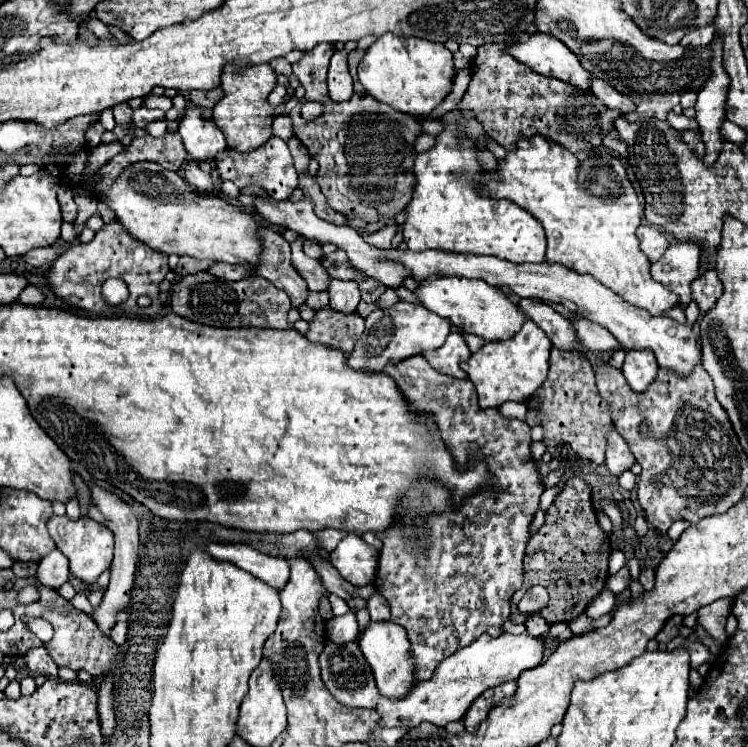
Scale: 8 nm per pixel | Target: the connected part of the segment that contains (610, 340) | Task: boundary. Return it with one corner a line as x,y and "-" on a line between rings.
576,315
576,319
572,323
576,325
576,335
580,337
580,343
586,349
600,351
600,353
608,353
608,351
620,349
620,343
616,341
616,337
612,337
608,333
608,329
604,329
602,325
596,325
596,323
588,321
582,315

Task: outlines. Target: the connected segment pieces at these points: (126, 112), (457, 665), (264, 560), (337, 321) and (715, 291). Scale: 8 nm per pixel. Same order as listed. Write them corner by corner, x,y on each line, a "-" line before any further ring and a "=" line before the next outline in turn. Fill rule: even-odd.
120,103
112,111
114,111
114,119
118,125
128,125
128,127
134,125
132,123
132,107
128,103
=
504,633
500,637
482,635
464,649
458,649
454,655
440,661
432,679
416,681
410,691
400,699
382,699
376,705
380,713
380,727
416,727
424,721
444,727
450,721
460,721
472,701
482,695
488,687
496,687
506,681
514,681
522,671
540,665
544,657
544,641
528,633
512,635
=
220,545
220,551
210,549
210,553
220,561
230,561
238,565
240,569
266,581
268,585
274,585
276,589
282,589
288,583
290,565
288,565
288,559
284,557
272,557
246,545
240,545
240,547
=
330,307
316,311
314,319
308,321
308,341
324,343
344,353
352,353
356,341
364,333
364,319
358,313
340,313
=
716,269
704,271
694,283
692,283
692,299
698,303
702,311
708,311
714,307
716,299
722,295
722,281
716,273

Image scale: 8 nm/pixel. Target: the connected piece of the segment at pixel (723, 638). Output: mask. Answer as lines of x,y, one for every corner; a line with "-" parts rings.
724,597
724,599
718,599
714,603
710,603
706,609
700,609
698,611
698,623
720,643
724,645
728,641
728,635
726,635
726,619
730,615
730,609
732,609
732,599
730,597

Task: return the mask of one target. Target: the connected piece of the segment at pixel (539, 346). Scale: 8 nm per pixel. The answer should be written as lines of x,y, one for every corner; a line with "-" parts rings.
526,319
522,329
514,337
506,341
490,341
482,349
472,353
462,369
468,373
478,391
480,407
500,407
504,401
528,401
546,379
550,349
552,341
548,339
548,335
532,319

